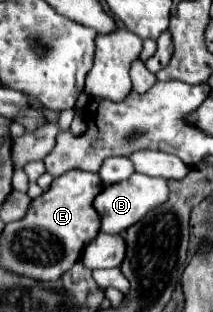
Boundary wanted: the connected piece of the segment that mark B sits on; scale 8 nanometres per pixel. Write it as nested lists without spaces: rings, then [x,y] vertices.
[[[134,173],[126,181],[104,187],[104,191],[96,197],[94,207],[96,207],[96,211],[100,213],[100,219],[102,219],[100,231],[104,231],[104,233],[122,233],[128,227],[132,227],[134,223],[138,223],[140,219],[144,219],[144,215],[148,215],[148,211],[164,205],[166,201],[168,201],[168,181],[166,179]]]

